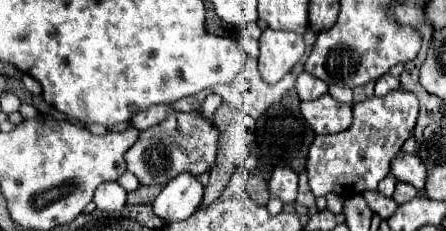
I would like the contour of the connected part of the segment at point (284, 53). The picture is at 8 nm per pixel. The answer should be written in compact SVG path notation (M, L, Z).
M263 30L259 54L259 72L261 78L269 84L279 82L305 54L303 36L285 30Z

